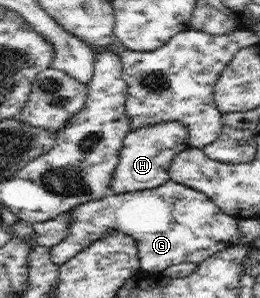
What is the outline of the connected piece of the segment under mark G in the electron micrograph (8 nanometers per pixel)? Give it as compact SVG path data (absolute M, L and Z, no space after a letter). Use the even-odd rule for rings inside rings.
M169 178L162 186L153 189L132 191L124 194L109 192L100 200L85 202L68 213L71 214L70 232L62 241L54 243L50 249L50 256L55 265L64 264L69 258L76 256L83 248L91 245L104 233L119 230L133 236L138 243L139 268L142 272L162 273L169 266L181 262L200 264L210 255L225 248L234 246L241 238L239 219L224 212L207 194L184 186Z

